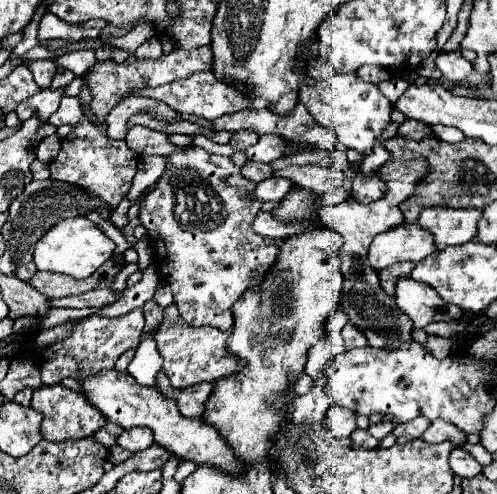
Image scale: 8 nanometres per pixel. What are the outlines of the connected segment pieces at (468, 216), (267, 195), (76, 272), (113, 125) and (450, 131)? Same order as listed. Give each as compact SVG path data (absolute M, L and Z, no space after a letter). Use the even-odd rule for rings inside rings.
M443 206L425 208L419 216L419 224L433 232L435 244L439 250L447 246L467 244L477 234L477 222L481 218L481 210L455 210Z
M267 178L263 182L257 184L255 188L255 196L259 196L259 200L267 202L267 200L283 200L291 190L293 190L293 182L287 178Z
M73 218L73 220L61 220L55 224L55 228L49 228L39 242L35 244L33 262L37 270L49 270L73 276L75 280L89 278L103 262L107 262L113 256L115 242L89 218Z
M129 96L123 102L119 102L109 114L107 114L107 132L111 138L123 138L127 134L127 120L129 116L133 116L139 110L147 110L157 114L159 118L167 118L167 120L179 120L177 114L167 106L161 104L157 100L151 98L141 98L141 96Z
M437 124L431 128L433 134L441 140L447 140L447 142L459 142L459 140L465 140L463 132L459 132L457 128L451 128L451 126L443 126L443 124Z

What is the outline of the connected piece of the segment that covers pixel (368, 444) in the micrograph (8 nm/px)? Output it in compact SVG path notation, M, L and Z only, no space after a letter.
M359 428L351 434L351 440L353 440L353 446L357 446L357 448L375 448L375 446L379 446L379 440L375 440L367 430L359 430Z

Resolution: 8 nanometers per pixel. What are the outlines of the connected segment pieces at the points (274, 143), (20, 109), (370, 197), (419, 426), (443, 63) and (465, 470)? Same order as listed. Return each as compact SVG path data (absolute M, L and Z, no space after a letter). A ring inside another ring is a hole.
M275 134L261 136L255 146L245 150L249 160L263 162L263 164L271 164L273 160L285 156L285 152L287 152L287 142L281 136L275 136Z
M63 88L59 90L41 90L37 92L35 96L23 100L19 106L17 106L17 116L21 122L37 116L39 120L47 122L47 118L59 108L59 102L61 102L61 94L63 94Z
M357 174L353 178L353 200L357 202L375 202L379 196L383 196L383 192L387 192L387 186L383 184L383 180L373 180L371 176L361 176Z
M415 418L415 420L411 420L411 422L405 422L405 424L399 424L395 430L393 430L393 434L395 436L401 436L401 434L407 434L407 436L411 436L411 438L421 438L421 434L429 428L429 420L427 418Z
M455 50L455 52L441 52L437 56L435 64L443 72L443 76L449 78L451 82L465 80L473 72L473 66L461 56L459 50Z
M453 448L449 454L449 466L453 470L453 474L461 476L461 478L471 478L477 476L481 472L481 464L463 448Z

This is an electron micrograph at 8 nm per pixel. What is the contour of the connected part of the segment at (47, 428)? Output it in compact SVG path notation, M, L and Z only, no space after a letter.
M55 384L55 386L41 386L39 390L33 392L33 398L31 398L31 408L39 410L43 414L43 422L41 422L41 436L49 442L63 442L63 440L69 440L69 438L87 438L91 436L95 430L99 430L101 426L105 426L105 416L95 408L91 406L91 402L79 394L79 392L73 392L61 384Z

